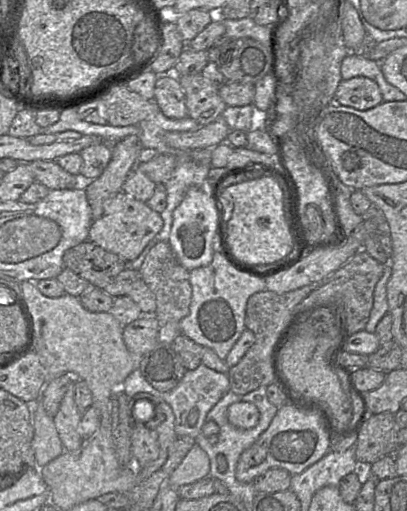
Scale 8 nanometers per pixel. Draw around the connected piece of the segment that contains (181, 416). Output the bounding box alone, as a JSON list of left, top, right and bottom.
[162,363,230,439]

